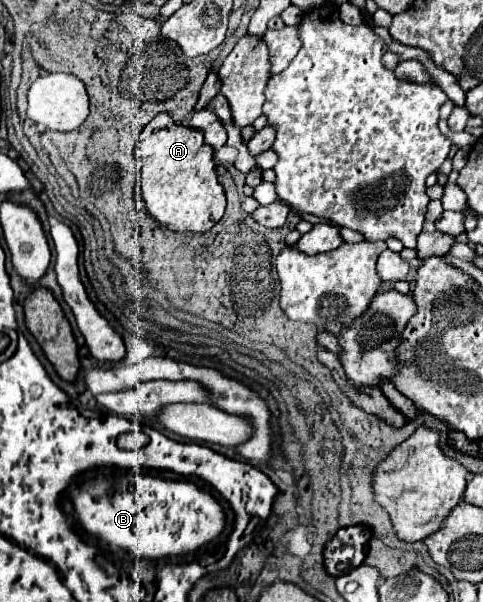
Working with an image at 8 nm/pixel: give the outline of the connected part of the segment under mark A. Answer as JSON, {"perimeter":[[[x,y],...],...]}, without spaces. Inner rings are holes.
{"perimeter":[[[159,114],[141,132],[135,156],[141,168],[137,202],[163,228],[173,232],[207,232],[223,218],[225,192],[217,180],[213,152],[205,148],[199,132],[175,124],[167,114]]]}

